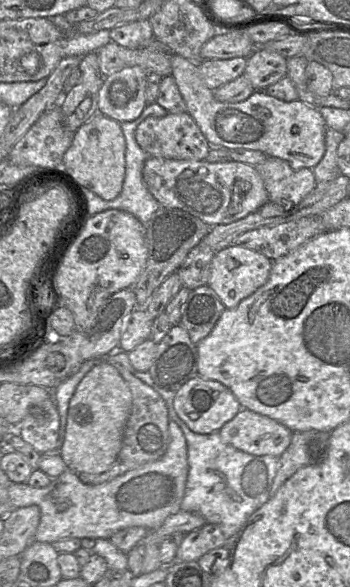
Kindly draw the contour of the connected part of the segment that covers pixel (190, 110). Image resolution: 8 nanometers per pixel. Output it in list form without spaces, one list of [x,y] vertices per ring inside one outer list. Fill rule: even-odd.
[[[174,54],[170,62],[171,76],[186,104],[187,113],[212,147],[260,151],[268,157],[288,162],[294,169],[313,169],[323,158],[326,123],[317,108],[300,100],[285,102],[262,90],[255,90],[241,102],[220,102],[214,97],[214,90],[205,85],[198,63]]]

